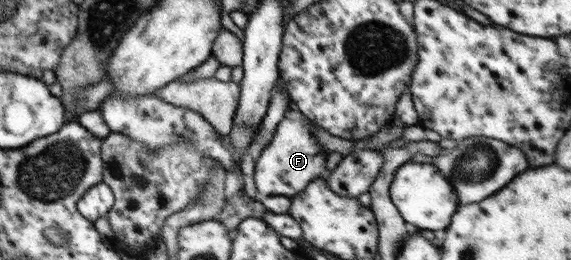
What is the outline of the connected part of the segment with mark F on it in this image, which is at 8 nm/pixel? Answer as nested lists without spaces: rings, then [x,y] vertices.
[[[293,106],[278,123],[270,144],[261,151],[261,155],[256,160],[255,186],[259,197],[295,196],[307,184],[321,179],[327,174],[326,158],[329,151],[326,151],[311,133],[311,125],[310,119]]]

